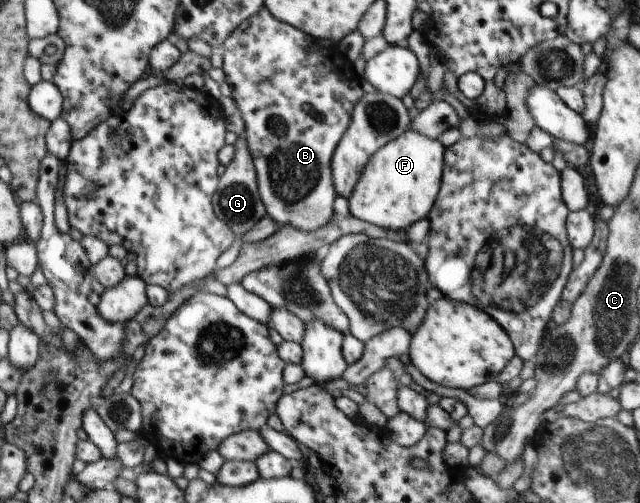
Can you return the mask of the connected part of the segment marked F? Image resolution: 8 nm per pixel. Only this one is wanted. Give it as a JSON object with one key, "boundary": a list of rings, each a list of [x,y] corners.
{"boundary":[[[409,127],[371,156],[348,199],[350,213],[392,230],[408,228],[428,217],[440,190],[445,150],[438,138],[427,137]]]}

